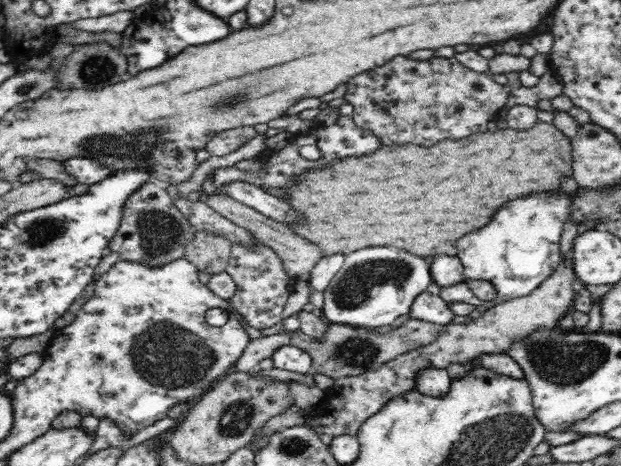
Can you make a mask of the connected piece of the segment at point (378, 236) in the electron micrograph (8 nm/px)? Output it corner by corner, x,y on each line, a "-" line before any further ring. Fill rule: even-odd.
537,124
535,128
527,130
527,132
517,132
517,130
503,130
503,132
487,132
487,134
477,134
473,138
465,138
461,142
441,142
433,148
421,148
414,144
406,145
391,145
381,146
374,150
371,154
363,156
345,157
335,161
328,162
322,167
314,169
305,169
299,173
294,179
291,179
286,185
279,187
281,192
280,200
286,202
296,217
290,222
285,224
297,236
312,242
317,248
320,248
322,256
331,256
331,254
351,254
353,250
361,250
365,246
393,246
399,250
405,250
409,254
417,254
419,258
427,258
427,256
437,256
437,254
446,254
447,256
456,256
455,242
477,230
483,228
493,212
523,194
535,192
535,190
555,190
561,182
561,174
571,174
571,145
570,139
567,138
560,130
555,128
555,125

